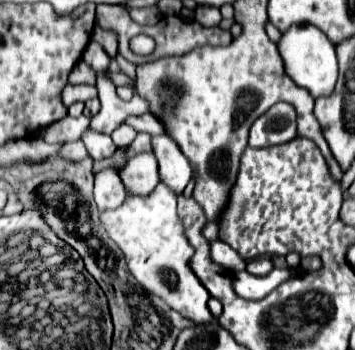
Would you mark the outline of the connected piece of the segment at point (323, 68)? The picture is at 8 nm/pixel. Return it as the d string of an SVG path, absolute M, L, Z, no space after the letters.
M295 24L281 36L277 46L285 64L285 72L291 76L291 80L297 86L309 90L313 98L329 96L333 92L337 82L337 54L335 54L335 46L327 40L323 32L319 32L319 28L313 28L309 24L305 26Z

